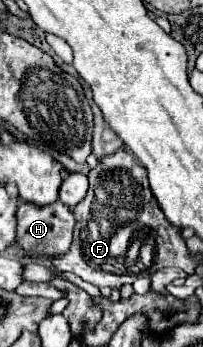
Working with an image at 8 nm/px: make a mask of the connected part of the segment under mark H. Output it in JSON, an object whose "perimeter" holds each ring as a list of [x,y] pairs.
{"perimeter":[[[18,202],[16,220],[18,220],[16,244],[22,250],[26,250],[28,254],[34,252],[34,256],[54,258],[54,256],[62,256],[66,252],[66,248],[70,248],[70,244],[72,244],[72,232],[74,232],[76,218],[74,218],[74,212],[70,208],[66,208],[62,202],[54,202],[44,208],[38,208],[38,206],[26,204],[26,202]]]}

